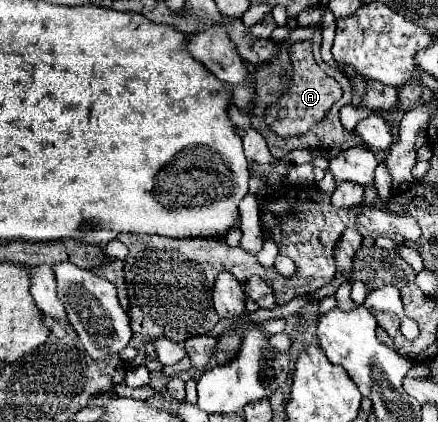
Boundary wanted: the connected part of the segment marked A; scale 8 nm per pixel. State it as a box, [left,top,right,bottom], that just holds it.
[265,41,341,138]

